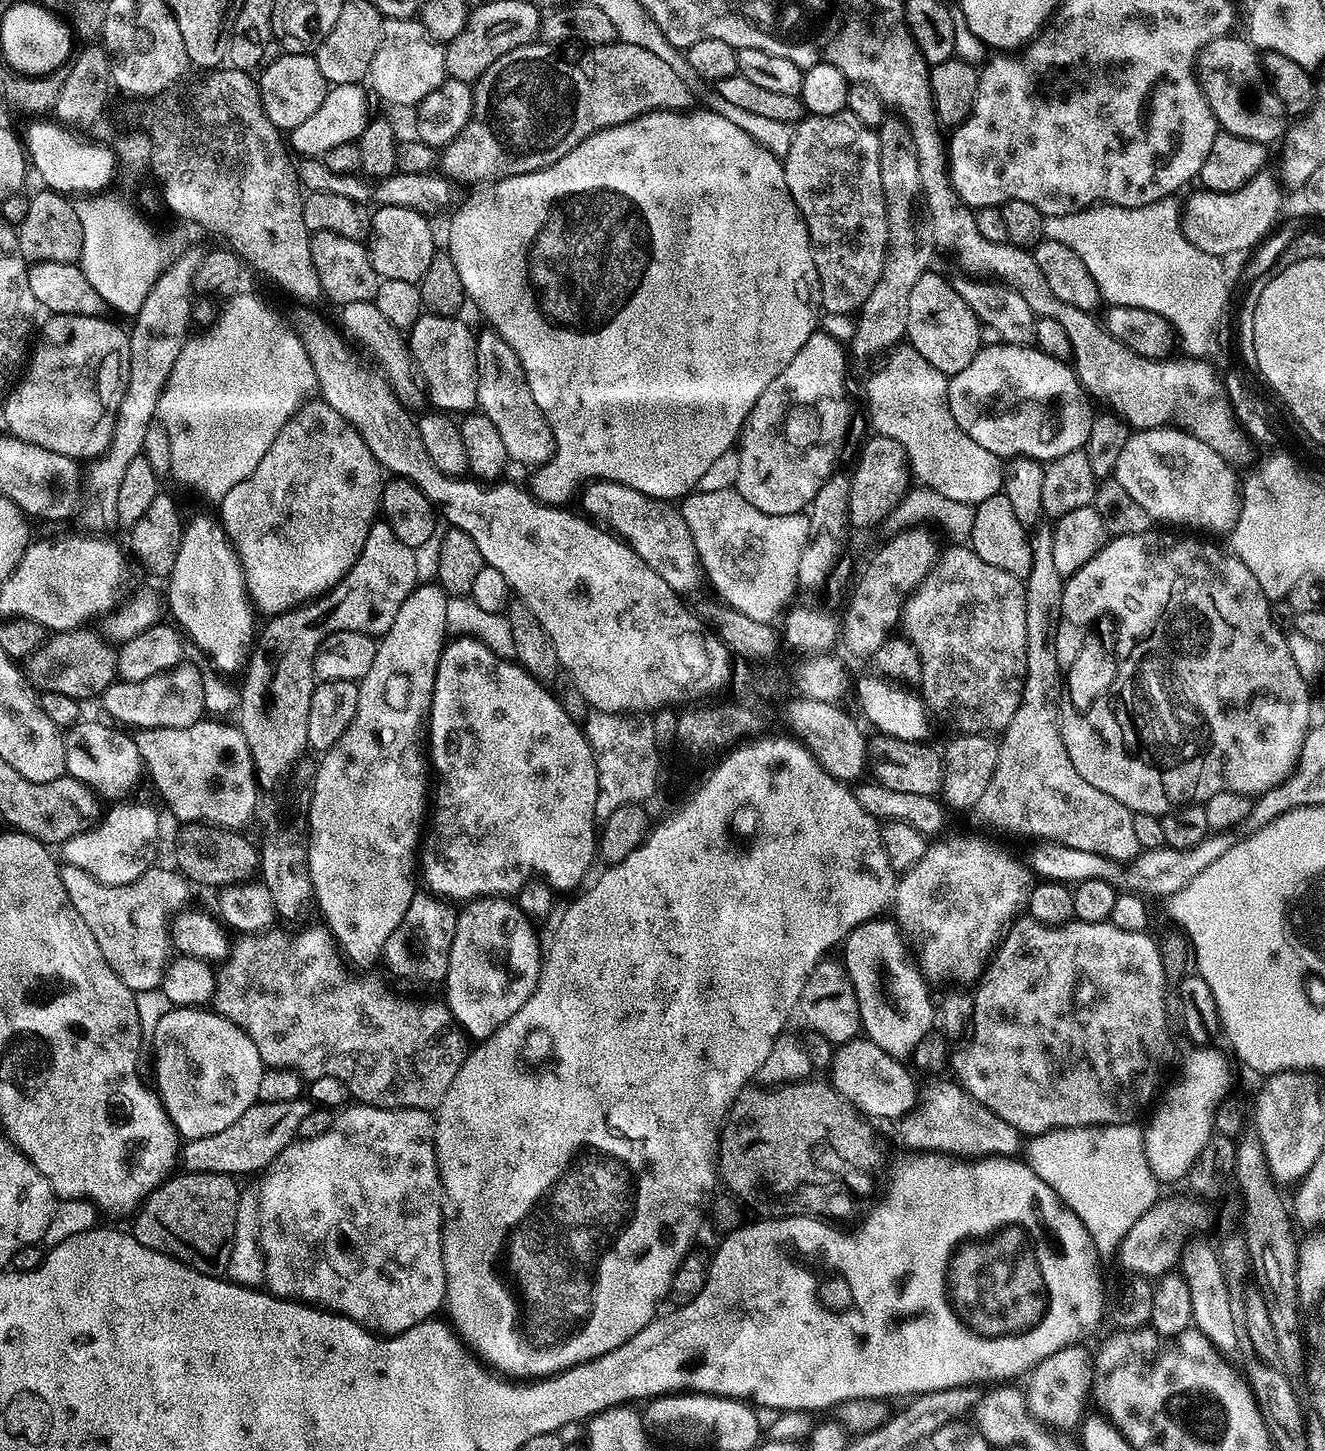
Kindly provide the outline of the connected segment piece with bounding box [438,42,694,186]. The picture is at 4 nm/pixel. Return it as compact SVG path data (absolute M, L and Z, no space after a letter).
M533 42L523 44L506 54L502 54L502 58L498 58L492 63L480 75L480 79L475 81L472 90L472 117L470 118L470 122L464 127L462 134L457 140L450 142L442 149L442 155L439 157L438 164L442 169L443 175L460 186L463 186L463 184L480 184L479 186L484 186L489 182L505 180L507 176L537 172L539 168L545 168L554 162L558 162L558 158L570 154L570 150L574 150L574 146L578 146L586 138L590 138L595 132L600 132L603 128L625 124L631 120L638 119L640 116L645 116L648 112L659 112L661 110L665 112L684 112L693 107L693 89L688 88L686 82L682 82L682 78L678 78L678 74L674 74L674 70L668 63L662 62L662 58L658 58L658 54L650 54L650 50L642 50L642 46L634 46L633 44L623 42L594 44L581 47L579 50L581 52L576 52L573 56L563 56L560 53L563 51L557 45Z

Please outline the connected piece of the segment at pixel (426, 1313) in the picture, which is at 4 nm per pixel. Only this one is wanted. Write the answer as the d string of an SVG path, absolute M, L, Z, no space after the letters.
M357 1103L355 1106L348 1106L337 1115L334 1126L326 1130L326 1134L321 1134L319 1138L310 1138L309 1140L297 1139L263 1173L264 1185L259 1185L260 1193L260 1245L266 1258L266 1288L273 1296L281 1296L284 1300L299 1300L305 1304L319 1306L328 1309L329 1312L337 1312L346 1318L356 1320L363 1328L370 1328L377 1334L385 1336L397 1336L400 1332L410 1330L418 1326L423 1320L431 1320L437 1315L436 1312L445 1307L448 1294L448 1283L446 1282L446 1266L444 1265L444 1230L446 1227L446 1216L444 1220L444 1208L446 1212L446 1197L444 1194L444 1182L440 1178L438 1170L438 1158L436 1157L436 1122L433 1113L426 1108L375 1108L369 1104Z

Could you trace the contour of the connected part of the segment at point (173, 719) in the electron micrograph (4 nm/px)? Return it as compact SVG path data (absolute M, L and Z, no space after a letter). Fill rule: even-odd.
M182 662L169 672L163 672L154 678L146 678L146 682L112 683L102 695L105 710L113 716L111 719L117 725L127 726L132 730L194 726L206 712L204 702L206 680L205 677L200 677L200 672L194 665L188 663Z

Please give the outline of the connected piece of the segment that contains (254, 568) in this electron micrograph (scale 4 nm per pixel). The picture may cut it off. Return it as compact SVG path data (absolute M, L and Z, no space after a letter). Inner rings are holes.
M323 402L312 403L301 404L282 426L262 462L254 466L254 474L218 501L218 519L240 560L248 599L257 613L265 612L268 618L299 608L331 590L362 554L366 534L382 508L382 469L370 454L370 446L338 410Z

